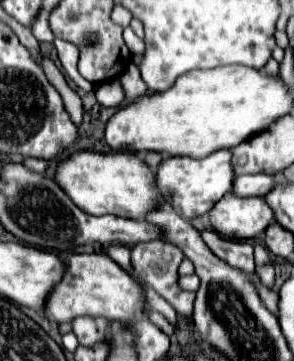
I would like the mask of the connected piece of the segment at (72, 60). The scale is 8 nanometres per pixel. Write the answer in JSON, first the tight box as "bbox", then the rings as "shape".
{"bbox":[54,38,94,92],"shape":[[[60,38],[54,40],[54,46],[56,46],[56,50],[58,50],[58,58],[60,58],[60,64],[62,64],[64,72],[76,82],[76,86],[78,86],[80,90],[84,90],[84,92],[94,90],[94,86],[92,86],[90,82],[86,82],[86,80],[80,76],[78,68],[76,68],[76,62],[78,62],[78,48],[76,48],[74,44],[66,42],[66,40],[60,40]]]}

